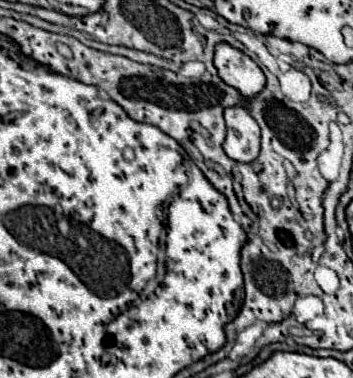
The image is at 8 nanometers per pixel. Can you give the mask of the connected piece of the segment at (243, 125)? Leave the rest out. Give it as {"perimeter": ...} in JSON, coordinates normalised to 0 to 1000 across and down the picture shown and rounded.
{"perimeter":[[[640,286],[640,370],[629,381],[640,413],[669,429],[720,429],[737,402],[737,333],[691,286]]]}

